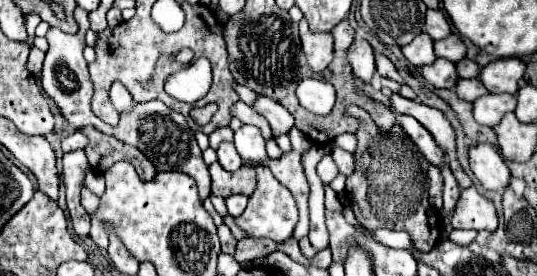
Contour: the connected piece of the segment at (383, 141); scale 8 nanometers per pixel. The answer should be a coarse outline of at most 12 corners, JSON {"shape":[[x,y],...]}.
{"shape":[[359,121],[347,193],[369,231],[407,231],[419,251],[437,243],[427,161],[395,125]]}

